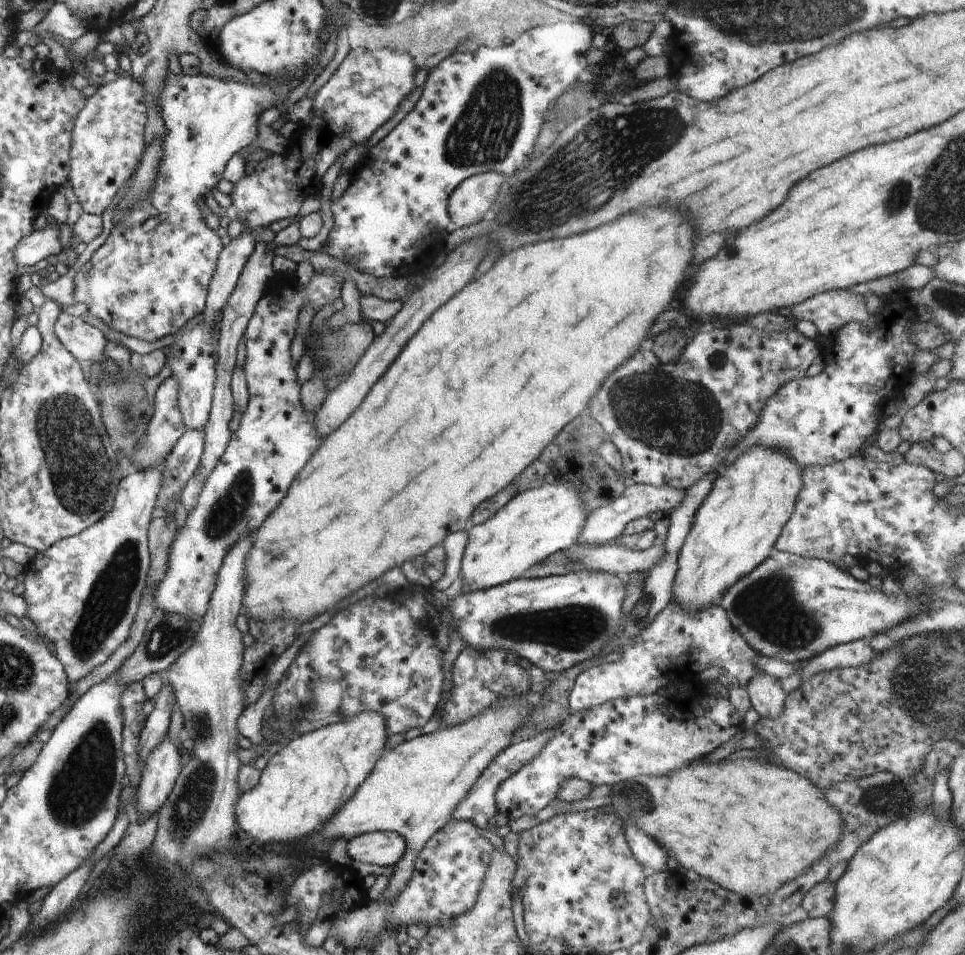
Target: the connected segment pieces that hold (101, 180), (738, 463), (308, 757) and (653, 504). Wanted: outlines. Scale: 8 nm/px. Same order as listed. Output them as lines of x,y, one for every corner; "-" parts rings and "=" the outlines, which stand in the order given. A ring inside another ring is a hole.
116,78
114,82
108,82
99,86
96,94
88,97
86,106
78,112
78,118
74,120
73,143
70,146
70,174
69,183
74,190
74,196
78,198
83,212
102,216
106,208
112,204
120,188
126,184
126,180
136,170
140,156
144,152
144,128
148,120
148,108
144,106
144,88
136,78
=
754,446
720,472
710,494
694,515
694,522
678,557
673,598
684,610
696,612
719,605
722,597
742,576
750,574
771,555
783,526
794,512
796,498
802,488
802,470
788,454
774,448
=
362,712
346,722
326,725
302,736
291,735
287,746
270,755
271,759
261,770
258,784
238,798
234,812
241,834
249,842
258,840
263,844
286,844
316,834
334,814
338,814
338,810
356,794
358,786
370,776
374,765
384,754
387,737
386,720
378,712
=
628,483
622,496
615,498
610,504
598,508
598,510
589,512
578,542
585,545
606,544
610,540
620,537
627,524
636,520
636,518
651,517
650,514
654,514
654,512
669,516
680,506
680,502
684,500
685,495
685,490
676,490
676,488
670,488
670,486
668,488
664,488
664,486
658,488
642,483

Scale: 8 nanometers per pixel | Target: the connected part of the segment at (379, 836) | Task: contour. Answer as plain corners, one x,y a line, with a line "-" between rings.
364,832
351,838
346,849
351,861
394,867
406,852
406,841
396,832

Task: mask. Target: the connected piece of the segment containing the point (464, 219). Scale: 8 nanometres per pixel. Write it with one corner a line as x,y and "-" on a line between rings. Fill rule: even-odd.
498,172
480,173
463,180
448,199
452,227
466,228
489,217
505,180

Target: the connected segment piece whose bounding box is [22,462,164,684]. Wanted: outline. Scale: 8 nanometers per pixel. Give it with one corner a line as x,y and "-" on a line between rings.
164,462
150,470
138,470
133,475
127,475
122,479
113,510
104,519
80,534
66,537
44,552
37,553
34,560
25,566
22,598
28,605
26,616
38,632
50,640
53,652
65,667
70,684
86,678
94,668
104,664
132,633
133,620
140,610
152,562
149,526
161,490
162,470

